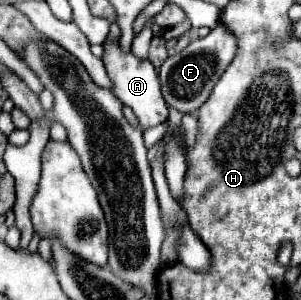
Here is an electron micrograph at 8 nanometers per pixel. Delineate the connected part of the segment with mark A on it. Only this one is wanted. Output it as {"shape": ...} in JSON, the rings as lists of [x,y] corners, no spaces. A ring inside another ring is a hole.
{"shape":[[[114,43],[114,45],[106,45],[104,65],[106,65],[106,73],[108,73],[108,77],[114,85],[114,95],[122,101],[122,105],[126,105],[134,111],[134,115],[140,121],[142,131],[146,131],[150,127],[156,127],[156,125],[160,125],[168,119],[168,107],[166,107],[166,101],[160,93],[158,75],[156,75],[154,67],[148,59],[144,61],[144,59],[134,57],[132,53],[122,53],[118,43]]]}

